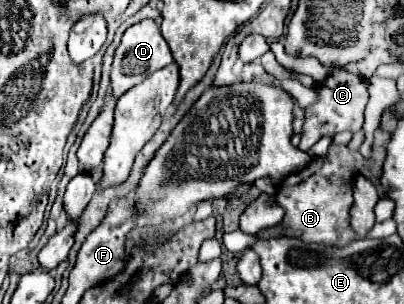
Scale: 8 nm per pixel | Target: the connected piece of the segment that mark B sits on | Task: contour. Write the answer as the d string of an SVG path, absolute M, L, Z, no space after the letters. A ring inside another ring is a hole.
M330 145L328 153L322 157L314 157L312 163L298 173L286 177L280 183L276 199L284 207L286 217L282 223L258 231L256 239L270 239L270 237L296 237L308 243L324 243L332 247L350 245L354 241L354 231L350 227L350 207L352 207L352 179L358 171L364 177L374 177L380 183L380 161L386 157L386 149L376 147L372 159L364 159L358 151L348 149L346 145Z

